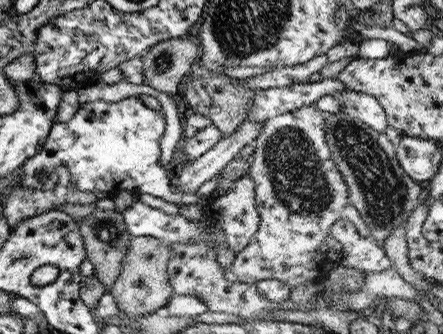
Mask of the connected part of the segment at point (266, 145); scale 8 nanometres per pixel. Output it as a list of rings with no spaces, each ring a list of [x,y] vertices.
[[[305,105],[269,118],[262,133],[255,138],[255,149],[249,159],[250,178],[254,180],[256,209],[260,214],[256,238],[243,251],[238,252],[232,264],[223,270],[224,276],[235,283],[256,284],[258,281],[276,279],[284,281],[290,288],[310,281],[325,278],[341,263],[342,250],[330,234],[336,220],[350,220],[363,238],[369,237],[370,230],[358,210],[349,201],[349,188],[331,158],[326,140],[326,120],[322,111],[314,105]]]

